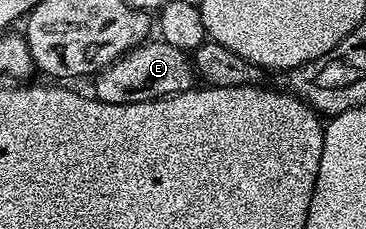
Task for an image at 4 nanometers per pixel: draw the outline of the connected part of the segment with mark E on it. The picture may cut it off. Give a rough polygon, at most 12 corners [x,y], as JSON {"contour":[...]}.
{"contour":[[149,38],[96,73],[92,95],[130,104],[195,87],[190,53]]}

